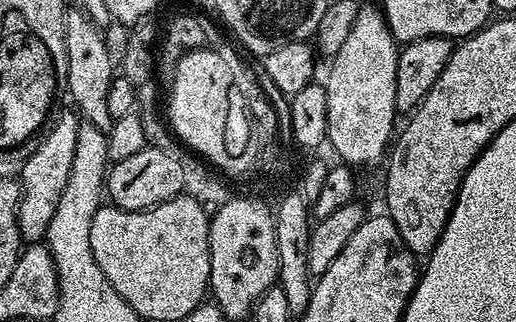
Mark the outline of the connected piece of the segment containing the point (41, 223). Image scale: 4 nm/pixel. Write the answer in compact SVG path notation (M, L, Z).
M72 110L59 116L60 113L51 121L34 154L30 154L30 158L26 158L26 162L18 169L20 205L16 211L16 217L20 239L28 246L39 244L47 237L50 230L50 218L54 218L58 198L62 198L62 190L66 190L66 182L70 178L70 170L74 162L74 146L78 146L81 117Z

